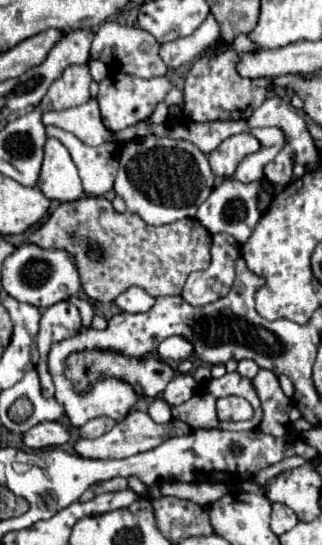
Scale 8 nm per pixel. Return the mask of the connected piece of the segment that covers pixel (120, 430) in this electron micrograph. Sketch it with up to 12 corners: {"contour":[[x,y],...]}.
{"contour":[[130,410],[110,432],[78,440],[84,458],[128,458],[148,452],[186,424],[156,424],[146,412]]}

